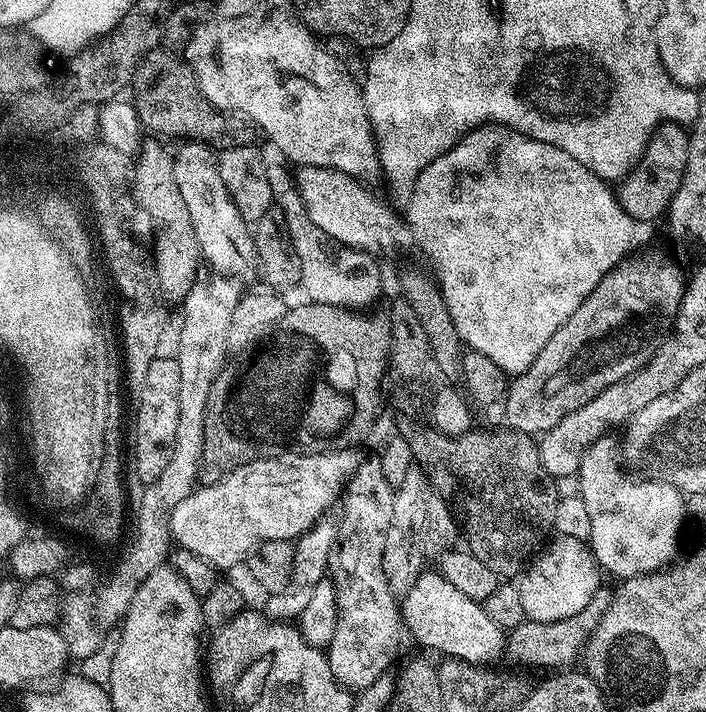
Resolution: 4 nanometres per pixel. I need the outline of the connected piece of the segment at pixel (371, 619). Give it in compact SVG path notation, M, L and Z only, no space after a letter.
M365 459L346 485L346 495L342 500L344 513L336 524L336 545L328 559L328 576L336 587L338 626L334 630L334 638L328 643L326 655L334 678L349 690L363 690L374 686L374 682L378 682L378 678L391 669L388 667L395 662L396 655L400 652L402 608L398 603L397 593L390 590L384 573L384 538L390 530L390 518L394 518L395 497L394 485L382 478L379 459Z

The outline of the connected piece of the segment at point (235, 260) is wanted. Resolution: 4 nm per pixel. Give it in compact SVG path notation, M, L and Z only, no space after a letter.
M184 142L175 149L172 165L178 191L190 210L190 222L194 222L194 234L198 234L198 246L203 263L213 268L220 278L235 278L237 281L257 279L258 265L256 247L249 221L238 214L238 206L222 182L217 153L203 142Z

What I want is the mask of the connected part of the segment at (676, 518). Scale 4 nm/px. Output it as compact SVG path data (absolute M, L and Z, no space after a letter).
M611 435L604 436L590 448L580 463L578 494L586 502L586 511L590 513L587 543L599 567L607 575L609 572L615 578L627 578L659 572L677 559L680 531L684 528L686 497L669 484L625 475L618 461L617 441L612 439Z

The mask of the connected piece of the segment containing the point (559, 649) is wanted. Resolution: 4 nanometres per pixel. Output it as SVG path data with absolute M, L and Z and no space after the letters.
M601 586L586 603L586 608L579 610L573 617L562 618L561 621L542 622L525 619L522 626L511 629L506 636L506 656L516 664L525 664L528 668L552 668L548 670L564 670L577 663L592 633L606 614L612 601L612 592Z

